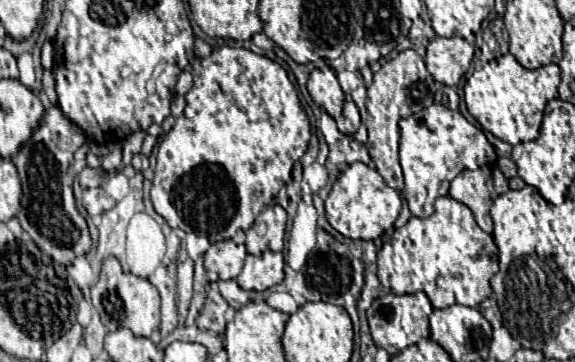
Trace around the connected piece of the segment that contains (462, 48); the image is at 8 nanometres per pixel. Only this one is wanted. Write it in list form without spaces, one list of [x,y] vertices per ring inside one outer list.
[[[435,37],[427,45],[425,65],[435,81],[455,87],[467,73],[473,59],[473,47],[461,37]]]

